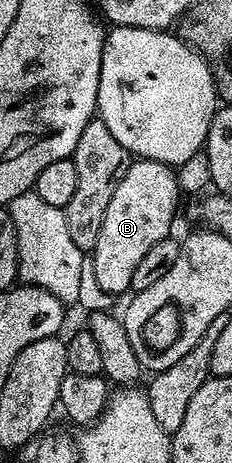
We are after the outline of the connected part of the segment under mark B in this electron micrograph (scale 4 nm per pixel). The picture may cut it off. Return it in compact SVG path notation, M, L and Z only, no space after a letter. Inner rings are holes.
M131 160L128 175L120 179L120 187L112 194L104 223L100 227L100 239L92 251L94 257L94 281L106 293L130 293L132 274L140 258L160 239L171 236L174 212L178 209L178 174L173 168L159 161Z

